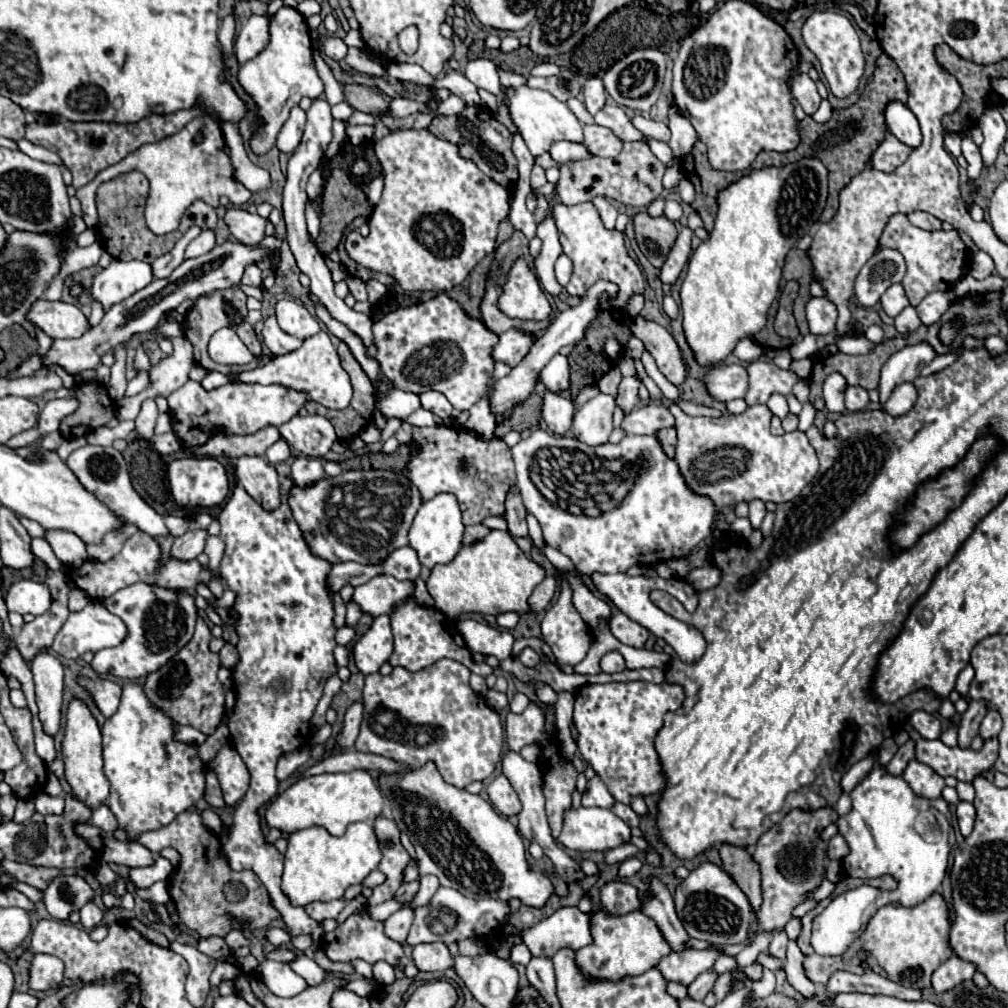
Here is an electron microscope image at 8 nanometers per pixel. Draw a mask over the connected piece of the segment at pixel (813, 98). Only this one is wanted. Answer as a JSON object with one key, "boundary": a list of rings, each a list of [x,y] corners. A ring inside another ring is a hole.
{"boundary":[[[799,73],[799,75],[793,79],[791,93],[793,93],[793,97],[801,103],[803,111],[805,111],[807,115],[813,115],[813,111],[817,109],[821,97],[819,97],[819,93],[817,93],[817,87],[815,87],[813,79],[811,79],[807,73]]]}

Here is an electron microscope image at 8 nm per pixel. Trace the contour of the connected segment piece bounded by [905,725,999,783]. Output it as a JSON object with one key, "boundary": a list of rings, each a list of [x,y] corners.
{"boundary":[[[905,725],[905,729],[917,743],[915,747],[917,761],[929,765],[941,777],[953,775],[959,781],[971,783],[977,775],[983,775],[985,771],[993,769],[999,755],[999,741],[995,737],[987,739],[979,751],[973,751],[961,747],[947,747],[941,739],[927,741],[909,725]]]}

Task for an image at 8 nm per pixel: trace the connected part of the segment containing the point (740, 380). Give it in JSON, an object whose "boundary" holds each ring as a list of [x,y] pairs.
{"boundary":[[[717,363],[705,373],[703,385],[715,401],[727,403],[731,399],[739,399],[747,389],[745,367],[739,363]]]}

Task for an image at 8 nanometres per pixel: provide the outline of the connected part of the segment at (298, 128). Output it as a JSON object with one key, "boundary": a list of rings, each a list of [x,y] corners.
{"boundary":[[[297,105],[291,109],[291,115],[287,119],[287,123],[281,127],[279,135],[277,135],[277,147],[283,153],[293,153],[297,149],[297,145],[301,143],[303,137],[303,129],[305,129],[305,111]]]}

